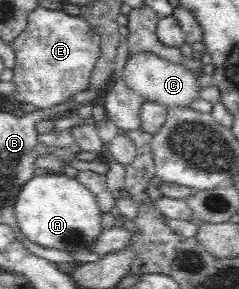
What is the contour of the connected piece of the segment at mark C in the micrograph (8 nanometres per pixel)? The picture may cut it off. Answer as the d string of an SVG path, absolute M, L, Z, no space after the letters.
M145 51L128 56L122 78L131 87L131 90L137 91L145 101L160 104L165 109L173 108L173 106L189 107L191 102L195 102L199 98L199 92L202 89L199 87L199 76L185 65L173 64L163 60L157 54Z

